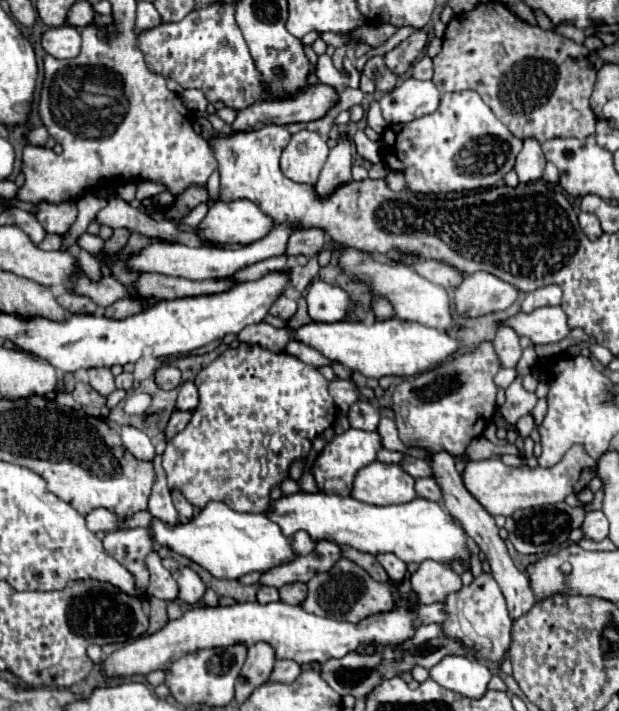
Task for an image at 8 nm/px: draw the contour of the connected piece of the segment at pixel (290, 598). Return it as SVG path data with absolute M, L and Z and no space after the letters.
M285 584L283 588L279 588L279 594L281 594L281 602L287 602L287 604L301 604L307 596L307 584Z

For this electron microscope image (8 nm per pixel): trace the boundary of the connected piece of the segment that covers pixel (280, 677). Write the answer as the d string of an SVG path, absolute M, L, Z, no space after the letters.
M277 660L275 668L269 676L267 682L281 682L281 684L291 684L297 676L301 674L301 668L293 660Z

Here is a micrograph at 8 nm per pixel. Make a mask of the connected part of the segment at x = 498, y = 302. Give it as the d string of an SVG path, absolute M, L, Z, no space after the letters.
M473 272L455 290L457 312L469 318L485 316L509 308L519 298L519 290L489 272Z

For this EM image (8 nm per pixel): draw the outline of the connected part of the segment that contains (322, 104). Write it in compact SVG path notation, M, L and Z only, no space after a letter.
M315 84L315 86L303 88L303 92L299 92L299 96L291 96L291 100L259 100L259 102L239 110L231 128L233 128L233 132L249 132L249 130L259 130L267 124L285 126L285 124L293 124L293 122L311 122L311 120L325 116L327 110L335 102L337 102L335 88L331 88L327 84Z

